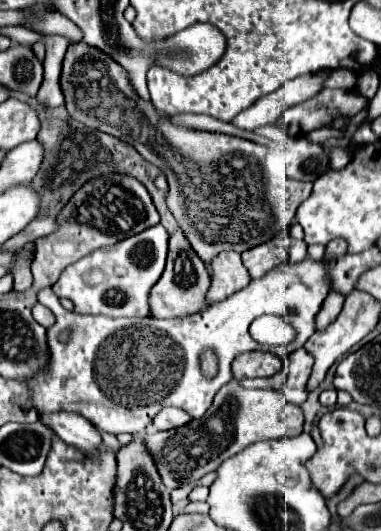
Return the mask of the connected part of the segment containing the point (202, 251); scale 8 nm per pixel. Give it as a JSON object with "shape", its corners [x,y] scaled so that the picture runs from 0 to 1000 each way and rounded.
{"shape":[[[189,79],[178,87],[157,158],[189,222],[346,271],[436,328],[446,347],[441,392],[541,501],[588,471],[640,475],[735,441],[740,426],[714,395],[703,362],[793,362],[793,377],[808,365],[803,343],[756,339],[756,347],[714,347],[703,339],[693,328],[698,275],[598,252],[478,241],[430,215],[420,222],[399,192],[373,188],[346,169],[336,136],[299,109],[226,79]]]}

